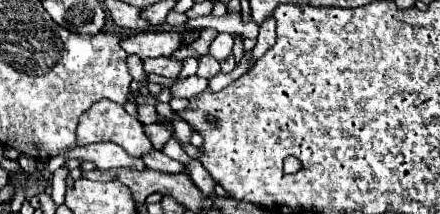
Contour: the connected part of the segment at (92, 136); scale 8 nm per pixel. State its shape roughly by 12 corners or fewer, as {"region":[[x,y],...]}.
{"region":[[109,100],[79,120],[77,144],[119,144],[151,150],[139,120]]}

